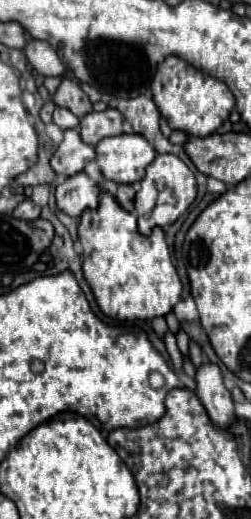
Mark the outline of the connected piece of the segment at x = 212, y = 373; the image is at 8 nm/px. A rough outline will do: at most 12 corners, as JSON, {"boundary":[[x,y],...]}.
{"boundary":[[201,363],[195,393],[213,423],[229,427],[235,421],[231,393],[219,365]]}

